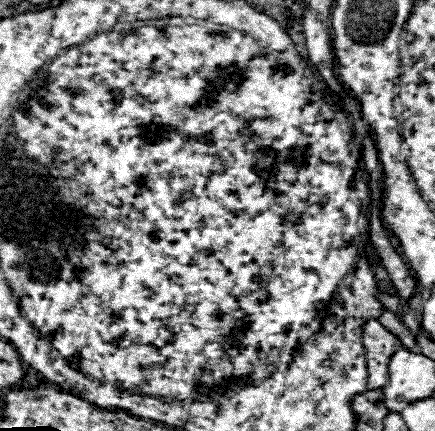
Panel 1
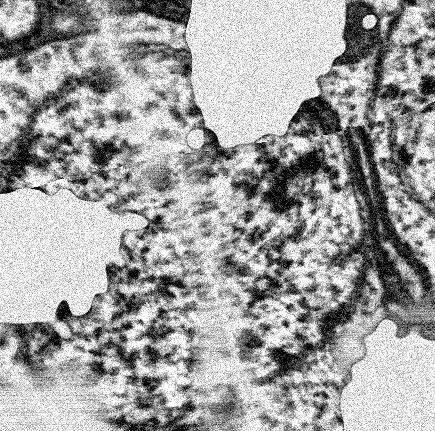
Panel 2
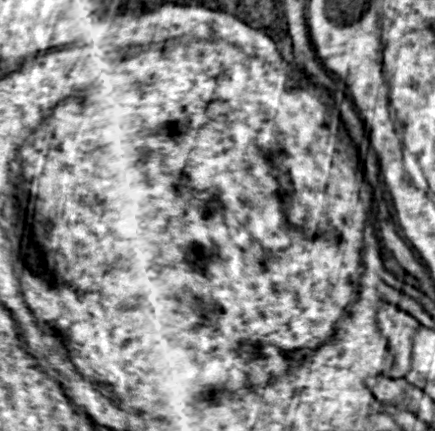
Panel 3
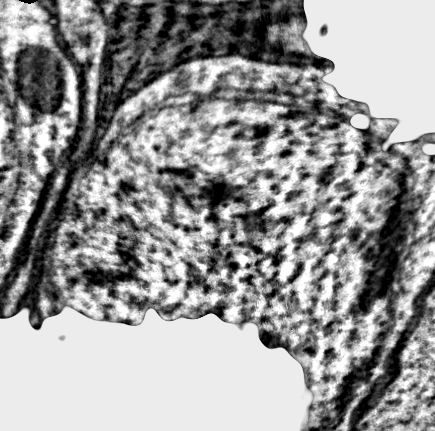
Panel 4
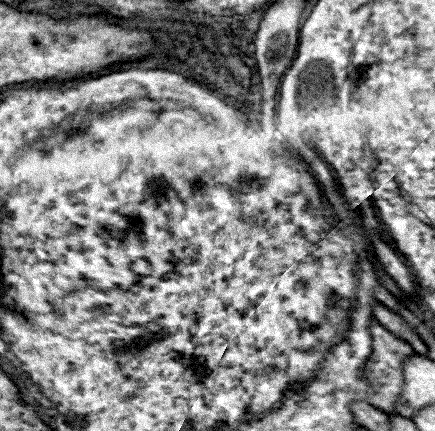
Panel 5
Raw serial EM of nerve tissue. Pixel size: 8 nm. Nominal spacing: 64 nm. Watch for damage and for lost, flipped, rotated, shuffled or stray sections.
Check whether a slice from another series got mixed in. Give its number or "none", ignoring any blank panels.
none

